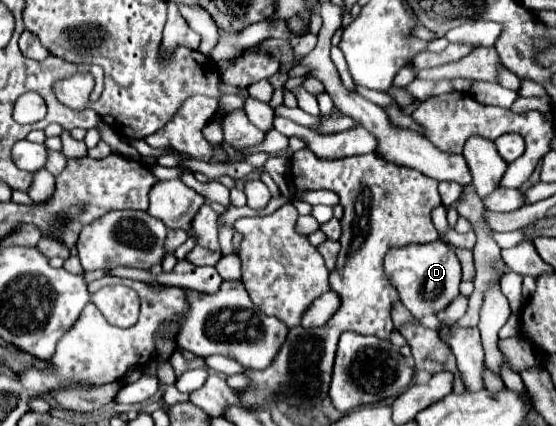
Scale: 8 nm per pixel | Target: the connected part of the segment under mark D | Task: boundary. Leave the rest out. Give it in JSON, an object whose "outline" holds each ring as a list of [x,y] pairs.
{"outline":[[[434,240],[430,244],[412,244],[404,248],[392,248],[384,260],[386,274],[390,282],[400,292],[402,304],[420,320],[426,314],[438,314],[457,297],[451,297],[451,291],[458,291],[458,281],[462,276],[462,266],[454,248],[444,244],[442,240]]]}

